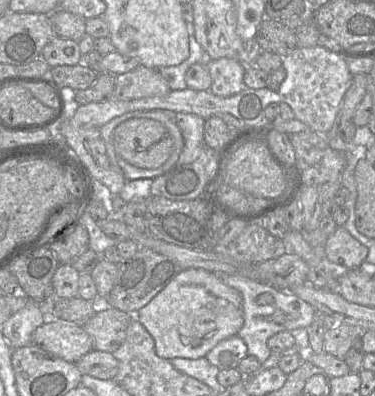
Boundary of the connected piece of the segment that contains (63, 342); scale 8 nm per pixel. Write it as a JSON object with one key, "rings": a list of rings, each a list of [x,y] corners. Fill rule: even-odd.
{"rings":[[[48,318],[35,329],[31,336],[31,344],[36,344],[50,355],[71,363],[77,363],[93,350],[92,339],[83,325],[54,318]]]}

